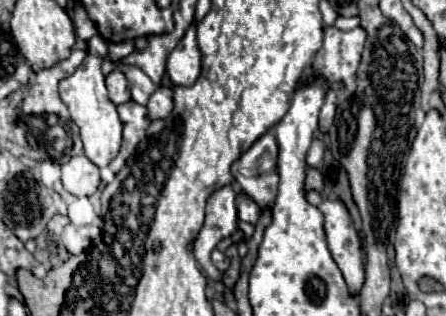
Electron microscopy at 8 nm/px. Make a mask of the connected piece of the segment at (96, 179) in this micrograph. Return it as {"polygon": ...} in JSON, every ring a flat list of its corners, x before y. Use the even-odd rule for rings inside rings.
{"polygon":[[76,155,62,165,62,183,68,193,76,197,88,197,100,185,100,171,86,155]]}

